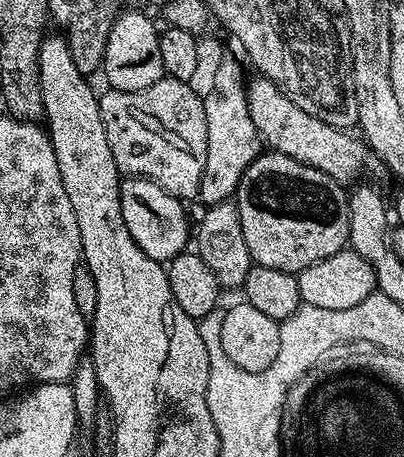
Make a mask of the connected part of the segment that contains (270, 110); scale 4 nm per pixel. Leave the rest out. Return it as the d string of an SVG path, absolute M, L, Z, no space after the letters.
M256 78L248 80L245 96L251 121L255 121L255 129L261 136L262 144L287 157L295 157L295 161L303 165L311 165L311 169L319 169L319 173L327 173L327 177L336 183L356 184L360 180L357 178L369 167L371 152L368 143L348 130L333 127L327 121L299 109L299 105L295 105L271 80Z

